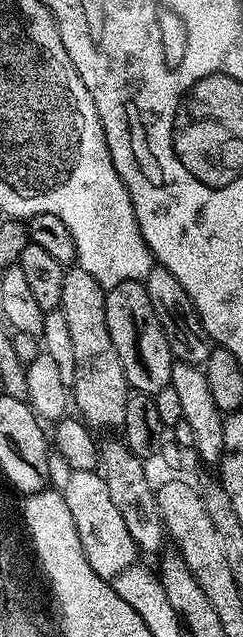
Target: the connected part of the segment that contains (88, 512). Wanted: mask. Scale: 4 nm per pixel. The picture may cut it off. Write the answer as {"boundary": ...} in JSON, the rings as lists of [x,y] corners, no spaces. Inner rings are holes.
{"boundary":[[[73,471],[68,486],[61,490],[68,504],[68,512],[72,512],[72,520],[76,520],[76,532],[80,536],[80,544],[84,548],[84,556],[88,564],[92,564],[92,572],[96,576],[113,580],[124,568],[135,565],[140,551],[128,533],[120,511],[112,505],[112,496],[108,496],[108,484],[101,473]]]}

